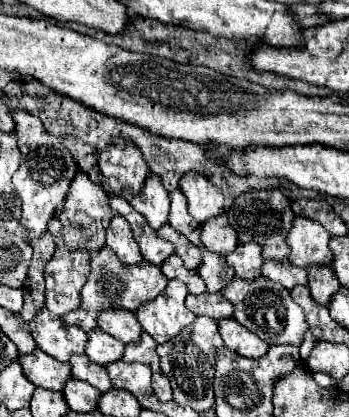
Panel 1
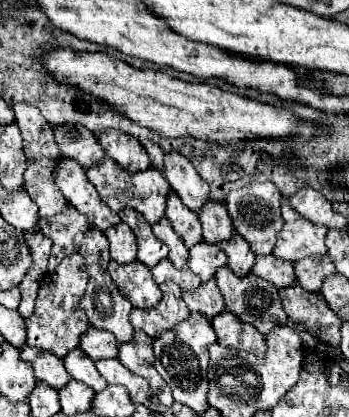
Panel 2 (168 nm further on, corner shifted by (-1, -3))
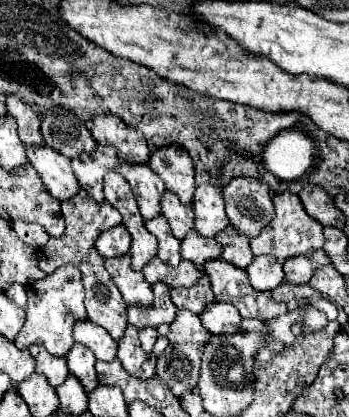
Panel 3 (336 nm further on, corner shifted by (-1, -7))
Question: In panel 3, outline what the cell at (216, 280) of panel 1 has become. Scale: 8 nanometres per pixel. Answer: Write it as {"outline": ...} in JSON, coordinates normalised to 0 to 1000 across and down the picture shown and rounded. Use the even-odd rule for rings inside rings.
{"outline":[[[547,554],[524,578],[519,578],[519,616],[547,626],[570,650],[582,645],[582,631],[599,621],[628,621],[633,616],[633,592],[616,573],[587,573]]]}

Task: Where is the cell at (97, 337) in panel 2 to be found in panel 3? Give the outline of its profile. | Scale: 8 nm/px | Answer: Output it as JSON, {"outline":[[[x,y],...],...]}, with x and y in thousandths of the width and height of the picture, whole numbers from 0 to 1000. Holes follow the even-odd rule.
{"outline":[[[255,770],[215,775],[209,808],[221,823],[255,832],[289,866],[318,866],[335,856],[335,818],[284,779],[266,779]]]}

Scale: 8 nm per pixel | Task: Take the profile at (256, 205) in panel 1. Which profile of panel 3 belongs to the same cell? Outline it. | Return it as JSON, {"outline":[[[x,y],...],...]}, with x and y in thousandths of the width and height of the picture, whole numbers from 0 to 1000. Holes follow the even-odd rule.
{"outline":[[[673,424],[639,453],[639,477],[656,535],[713,573],[742,564],[788,516],[771,444],[731,424]]]}

